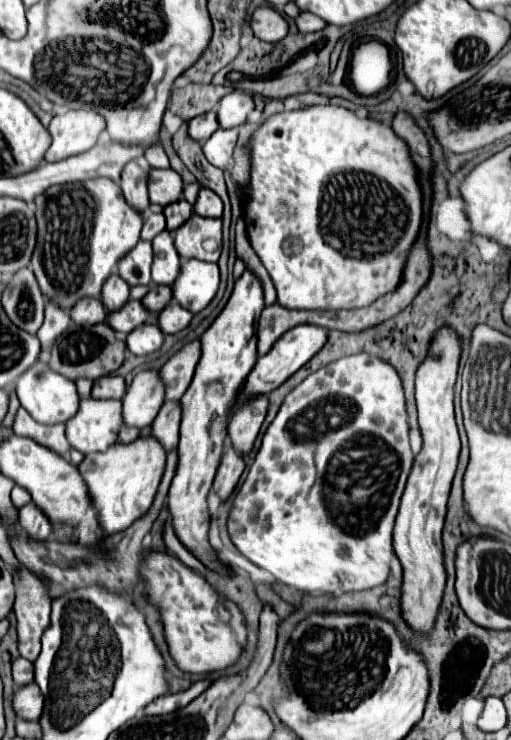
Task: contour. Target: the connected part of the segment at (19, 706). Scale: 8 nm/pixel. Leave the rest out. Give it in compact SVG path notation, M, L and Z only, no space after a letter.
M28 683L24 687L16 687L14 699L12 699L14 711L20 719L28 719L28 721L38 721L40 711L44 707L44 697L40 693L40 689L36 687L36 683Z

